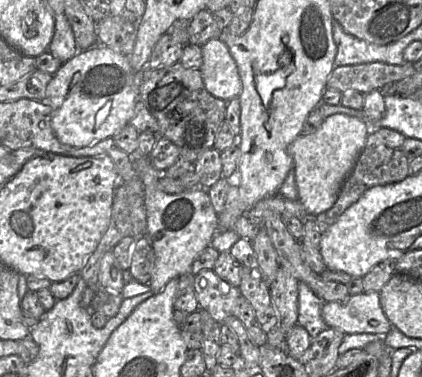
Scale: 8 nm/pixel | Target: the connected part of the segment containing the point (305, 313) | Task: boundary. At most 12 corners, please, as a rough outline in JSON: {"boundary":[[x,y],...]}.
{"boundary":[[298,282],[297,323],[312,339],[327,328],[323,304]]}

